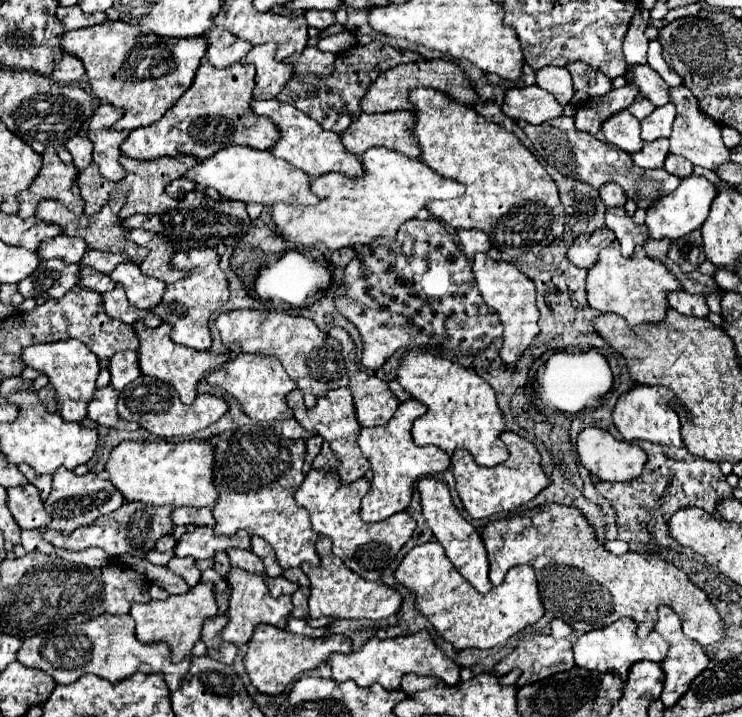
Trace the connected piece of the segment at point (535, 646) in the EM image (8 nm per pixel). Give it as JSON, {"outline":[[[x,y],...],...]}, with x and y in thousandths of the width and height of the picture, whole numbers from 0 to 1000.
{"outline":[[[717,884],[709,887],[701,901],[690,907],[668,932],[668,940],[685,940],[687,934],[701,932],[704,943],[698,957],[720,954],[733,948],[749,937],[774,932],[771,898],[765,893],[749,893],[739,884]]]}

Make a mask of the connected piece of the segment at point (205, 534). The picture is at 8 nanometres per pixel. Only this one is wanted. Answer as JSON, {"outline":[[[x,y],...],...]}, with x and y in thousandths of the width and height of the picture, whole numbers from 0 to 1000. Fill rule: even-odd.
{"outline":[[[270,734],[259,745],[248,745],[237,762],[237,775],[261,775],[264,781],[286,781],[291,770],[307,764],[337,767],[337,745],[321,742],[318,748],[291,748],[286,736]]]}

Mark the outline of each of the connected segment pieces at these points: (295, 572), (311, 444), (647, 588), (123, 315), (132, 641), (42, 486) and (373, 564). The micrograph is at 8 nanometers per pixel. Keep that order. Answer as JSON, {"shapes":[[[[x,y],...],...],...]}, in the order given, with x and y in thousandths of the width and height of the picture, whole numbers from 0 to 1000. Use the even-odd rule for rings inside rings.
{"shapes":[[[[391,792],[391,795],[383,795],[383,801],[380,801],[385,809],[394,809],[394,812],[399,812],[399,815],[404,815],[404,817],[418,817],[418,809],[412,806],[412,801],[404,795],[404,792]]],[[[420,608],[412,614],[412,625],[415,625],[415,633],[412,633],[412,644],[410,644],[410,658],[415,658],[420,653],[420,642],[431,633],[431,625],[434,625],[434,611],[431,608]]],[[[736,703],[736,706],[722,706],[714,711],[706,711],[695,720],[685,722],[671,722],[658,728],[658,734],[650,742],[650,753],[658,767],[658,781],[660,781],[660,809],[663,817],[677,815],[679,801],[695,789],[695,787],[717,787],[722,792],[722,806],[725,806],[725,820],[728,820],[728,834],[744,859],[757,859],[765,865],[765,870],[779,881],[795,881],[814,876],[841,859],[846,859],[857,868],[857,884],[863,890],[871,888],[880,880],[884,870],[884,851],[889,842],[898,842],[911,851],[911,856],[919,862],[919,876],[922,884],[949,901],[973,895],[978,890],[976,868],[960,842],[957,831],[941,820],[930,806],[914,795],[906,784],[895,784],[892,778],[881,773],[860,773],[860,770],[844,770],[844,773],[825,773],[814,764],[811,756],[803,753],[803,742],[798,731],[787,722],[787,717],[774,709],[774,706],[760,706],[760,703]]],[[[156,399],[151,407],[137,410],[140,416],[140,427],[143,427],[143,438],[151,444],[164,446],[167,452],[181,452],[183,446],[194,444],[202,432],[189,432],[189,430],[178,430],[178,424],[173,424],[173,416],[167,413],[167,402]]],[[[175,856],[164,859],[132,859],[113,870],[102,870],[84,884],[49,884],[35,890],[27,909],[24,923],[65,937],[78,954],[100,954],[113,940],[129,940],[148,951],[162,951],[178,937],[218,937],[224,943],[226,960],[235,965],[248,951],[253,940],[256,921],[248,918],[243,926],[232,926],[226,898],[189,898],[181,887],[181,865]]],[[[27,647],[24,650],[27,653],[27,658],[32,658],[38,667],[40,667],[40,672],[54,683],[54,692],[57,692],[57,697],[62,697],[65,695],[65,689],[67,689],[67,675],[70,675],[70,664],[65,664],[65,661],[46,661],[43,658],[43,653],[38,653],[38,647]]],[[[418,656],[412,661],[410,675],[399,686],[399,700],[415,709],[420,734],[429,745],[442,748],[450,753],[447,770],[461,778],[461,784],[480,798],[482,803],[493,809],[509,809],[515,798],[526,789],[526,784],[534,778],[539,764],[553,753],[561,728],[553,717],[539,714],[531,717],[515,728],[493,731],[485,722],[485,697],[491,695],[493,683],[499,681],[499,669],[485,667],[474,675],[458,675],[458,664],[453,656],[437,658],[437,656]]]]}

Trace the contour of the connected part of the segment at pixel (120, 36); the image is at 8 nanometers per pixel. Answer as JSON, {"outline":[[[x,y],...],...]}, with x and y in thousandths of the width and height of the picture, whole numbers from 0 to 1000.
{"outline":[[[143,28],[84,50],[84,70],[113,86],[124,131],[137,142],[167,151],[167,165],[154,173],[156,181],[183,181],[216,167],[259,120],[278,64],[275,50],[264,50],[264,56],[221,56],[218,50],[191,47],[183,36],[164,28]]]}

